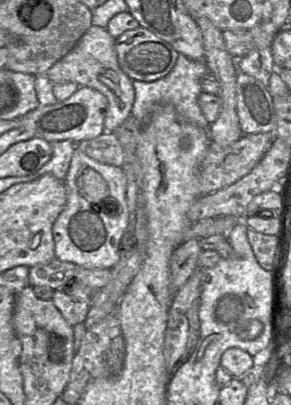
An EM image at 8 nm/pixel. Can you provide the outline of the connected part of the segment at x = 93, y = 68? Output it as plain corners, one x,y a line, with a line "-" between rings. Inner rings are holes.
91,25
73,49
43,74
53,84
74,82
102,93
107,99
104,133
114,132
130,116
135,96
133,80
119,67
114,44
106,28

